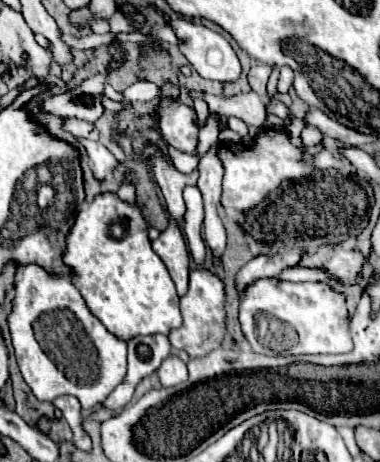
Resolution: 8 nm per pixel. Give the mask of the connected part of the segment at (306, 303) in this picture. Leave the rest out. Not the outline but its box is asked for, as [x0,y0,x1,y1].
[238,277,352,355]

